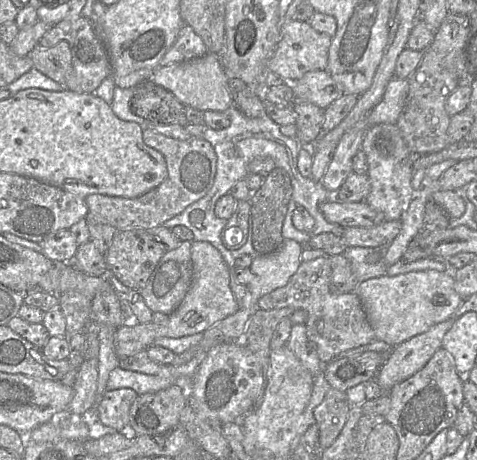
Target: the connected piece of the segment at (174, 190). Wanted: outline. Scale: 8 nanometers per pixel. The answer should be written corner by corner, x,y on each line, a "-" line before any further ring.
144,129
143,141
146,145
159,151
166,160
168,176
159,186
137,198
102,194
90,194
85,198
89,212
100,217
105,223
117,230
149,230
162,225
204,197
215,179
217,155
213,146
203,137
178,140
151,129

